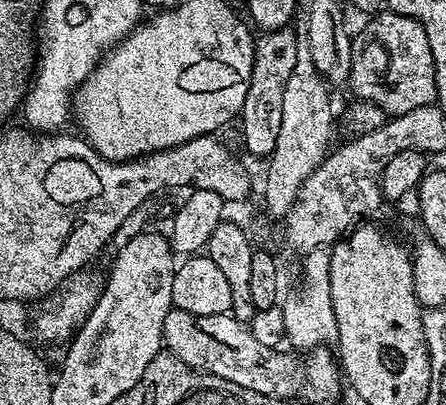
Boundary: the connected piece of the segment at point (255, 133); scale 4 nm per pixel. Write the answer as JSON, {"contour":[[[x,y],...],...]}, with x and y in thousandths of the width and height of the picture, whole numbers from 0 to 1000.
{"contour":[[[650,67],[612,69],[572,99],[567,173],[558,193],[558,222],[540,279],[545,296],[545,356],[572,385],[605,388],[612,360],[621,360],[621,328],[630,321],[630,262],[639,254],[639,202],[666,163],[666,133],[675,126],[675,99],[652,81]]]}

